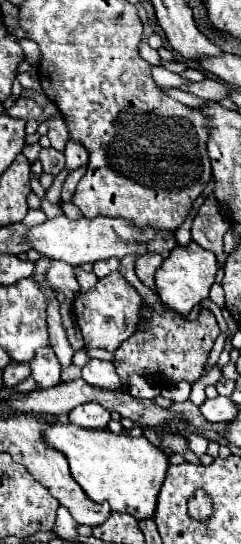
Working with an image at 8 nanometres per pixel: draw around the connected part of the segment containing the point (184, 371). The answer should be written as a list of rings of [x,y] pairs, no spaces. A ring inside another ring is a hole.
[[[144,305],[138,317],[136,333],[130,339],[126,339],[114,353],[114,367],[122,379],[122,387],[128,389],[128,377],[132,373],[142,375],[144,379],[156,375],[170,383],[198,381],[208,361],[208,353],[218,335],[220,335],[220,327],[212,311],[208,309],[202,309],[196,321],[188,321],[168,307],[164,307],[162,313],[156,313],[150,305]]]

